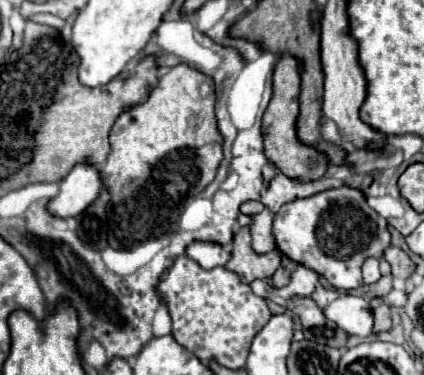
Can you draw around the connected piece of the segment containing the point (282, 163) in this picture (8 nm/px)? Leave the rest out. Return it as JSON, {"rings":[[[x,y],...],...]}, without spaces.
{"rings":[[[285,54],[279,58],[275,72],[273,72],[273,96],[263,114],[261,132],[263,132],[267,160],[273,166],[277,166],[287,178],[299,180],[299,182],[311,182],[325,174],[329,160],[325,154],[321,154],[315,148],[309,148],[307,144],[299,142],[299,138],[297,138],[295,124],[297,124],[297,114],[299,114],[299,90],[301,90],[299,62],[293,56]]]}

